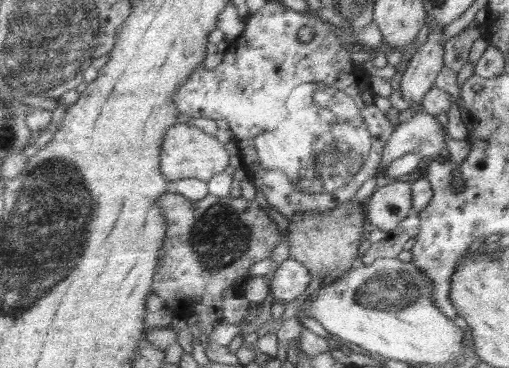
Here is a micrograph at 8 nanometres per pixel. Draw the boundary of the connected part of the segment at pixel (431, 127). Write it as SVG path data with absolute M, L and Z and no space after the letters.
M422 110L418 114L399 124L390 137L382 156L382 164L378 171L379 180L384 171L394 160L409 154L419 154L423 159L439 158L445 148L445 130L433 114Z

